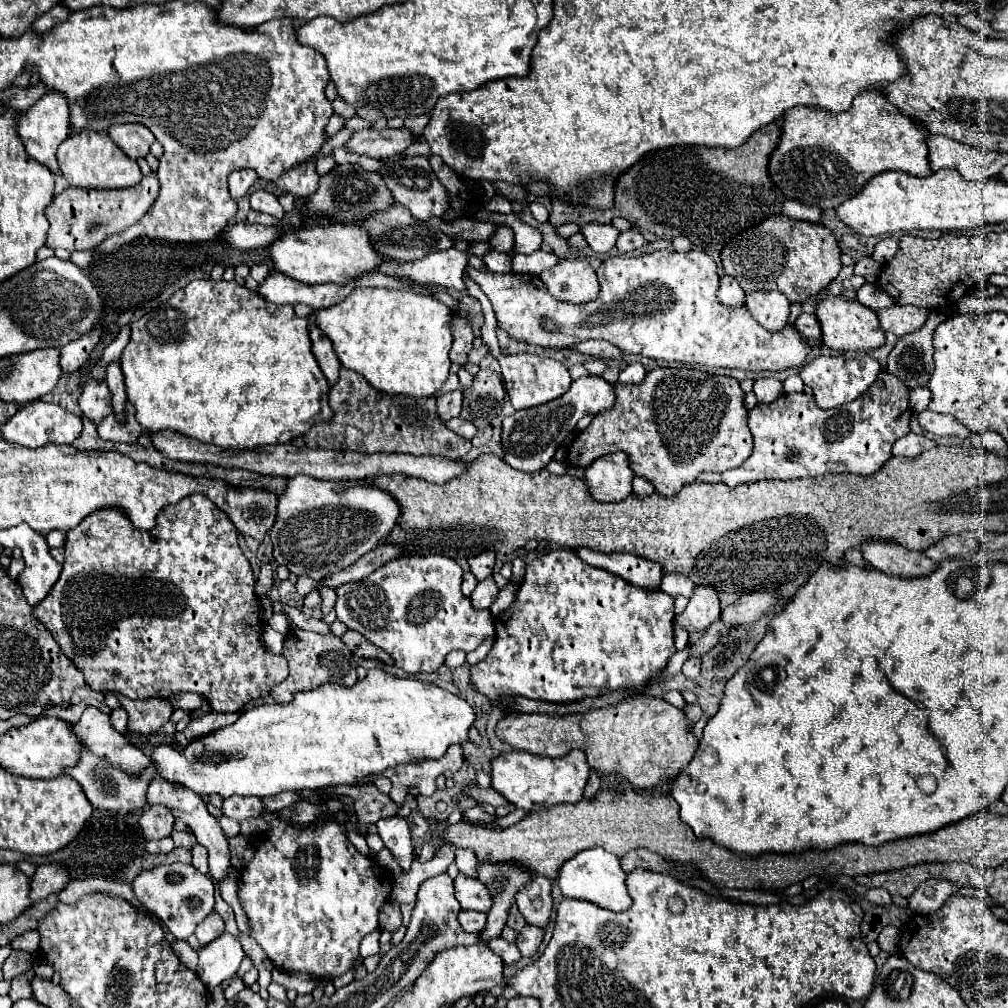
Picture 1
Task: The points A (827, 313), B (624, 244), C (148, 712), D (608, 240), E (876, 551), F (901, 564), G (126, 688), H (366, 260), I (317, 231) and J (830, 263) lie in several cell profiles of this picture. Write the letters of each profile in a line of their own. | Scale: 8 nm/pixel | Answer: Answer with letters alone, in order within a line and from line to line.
A
B
C
D
E F
G
H I
J

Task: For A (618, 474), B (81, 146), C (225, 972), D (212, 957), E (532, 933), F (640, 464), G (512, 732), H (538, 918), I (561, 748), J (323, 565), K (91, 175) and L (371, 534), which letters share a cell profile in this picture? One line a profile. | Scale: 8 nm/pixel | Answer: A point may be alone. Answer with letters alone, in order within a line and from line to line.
A
B K
C D
E
F
G I
H
J L

